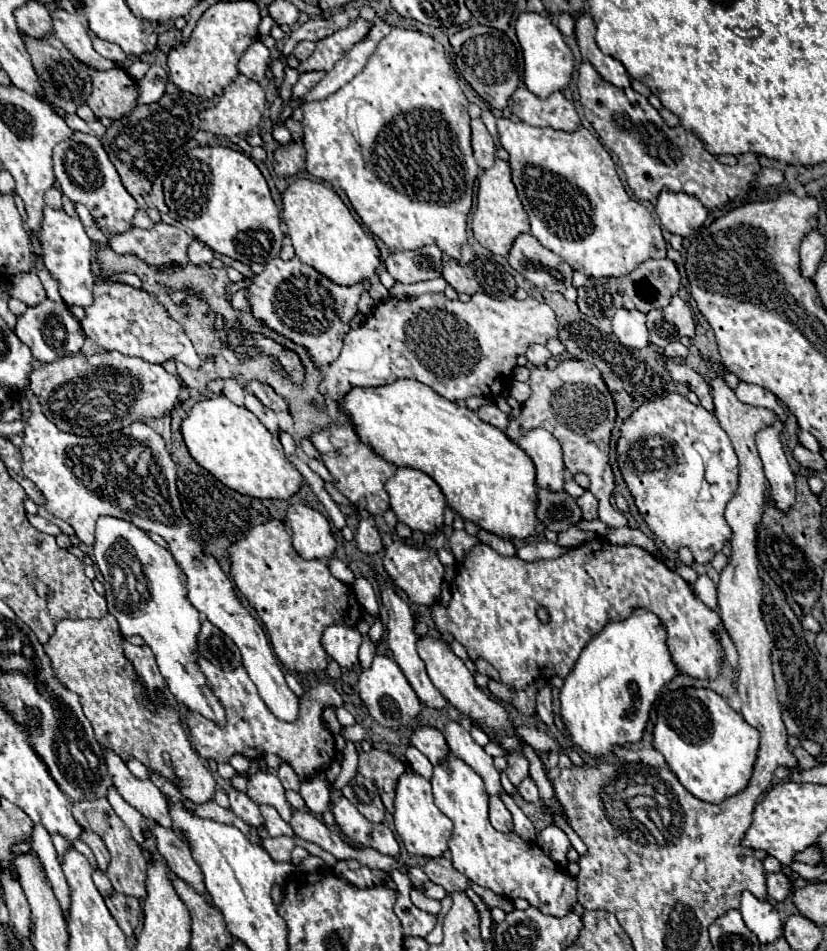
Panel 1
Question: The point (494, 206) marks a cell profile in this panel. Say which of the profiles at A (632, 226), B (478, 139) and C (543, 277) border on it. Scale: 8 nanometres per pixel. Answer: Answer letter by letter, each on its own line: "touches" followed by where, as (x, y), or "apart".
A: touches (519, 197)
B: touches (492, 165)
C: touches (513, 241)

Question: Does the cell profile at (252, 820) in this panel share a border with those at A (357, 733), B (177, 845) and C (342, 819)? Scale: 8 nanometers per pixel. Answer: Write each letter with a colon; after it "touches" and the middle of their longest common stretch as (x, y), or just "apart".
A: apart
B: apart
C: apart

